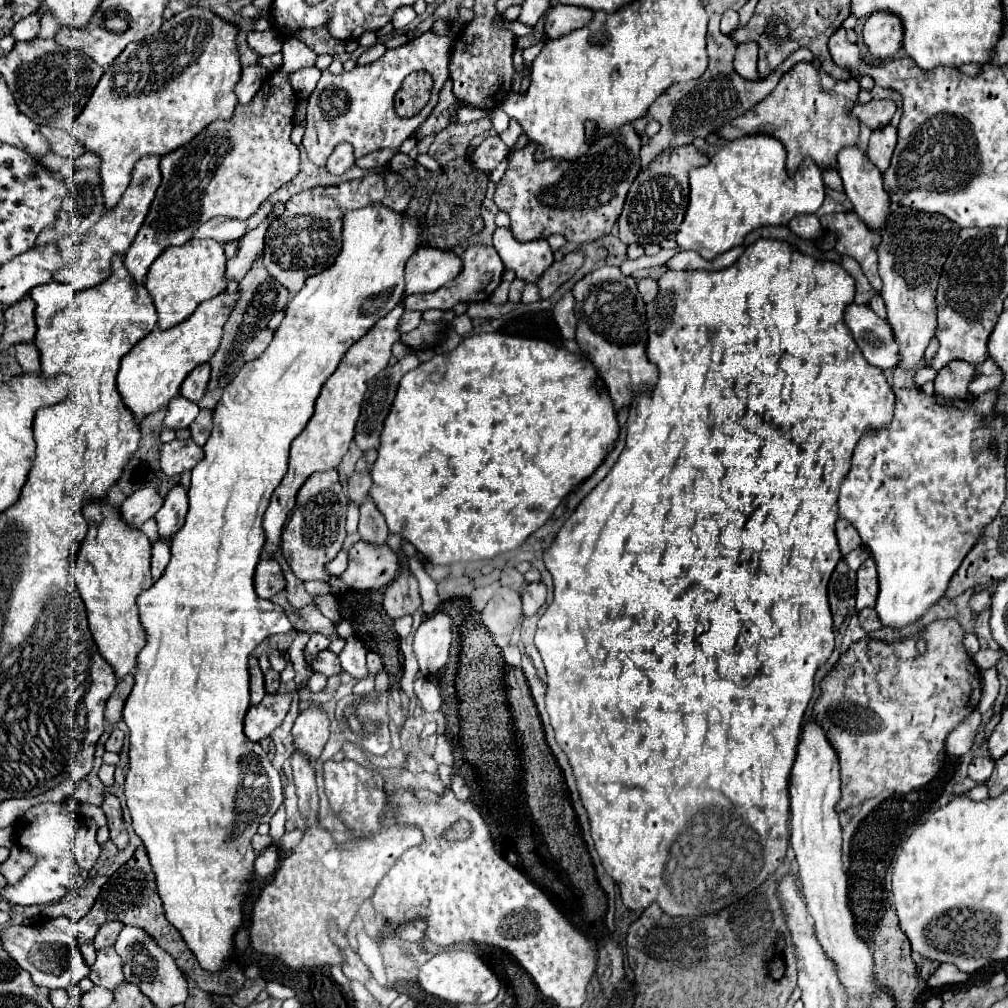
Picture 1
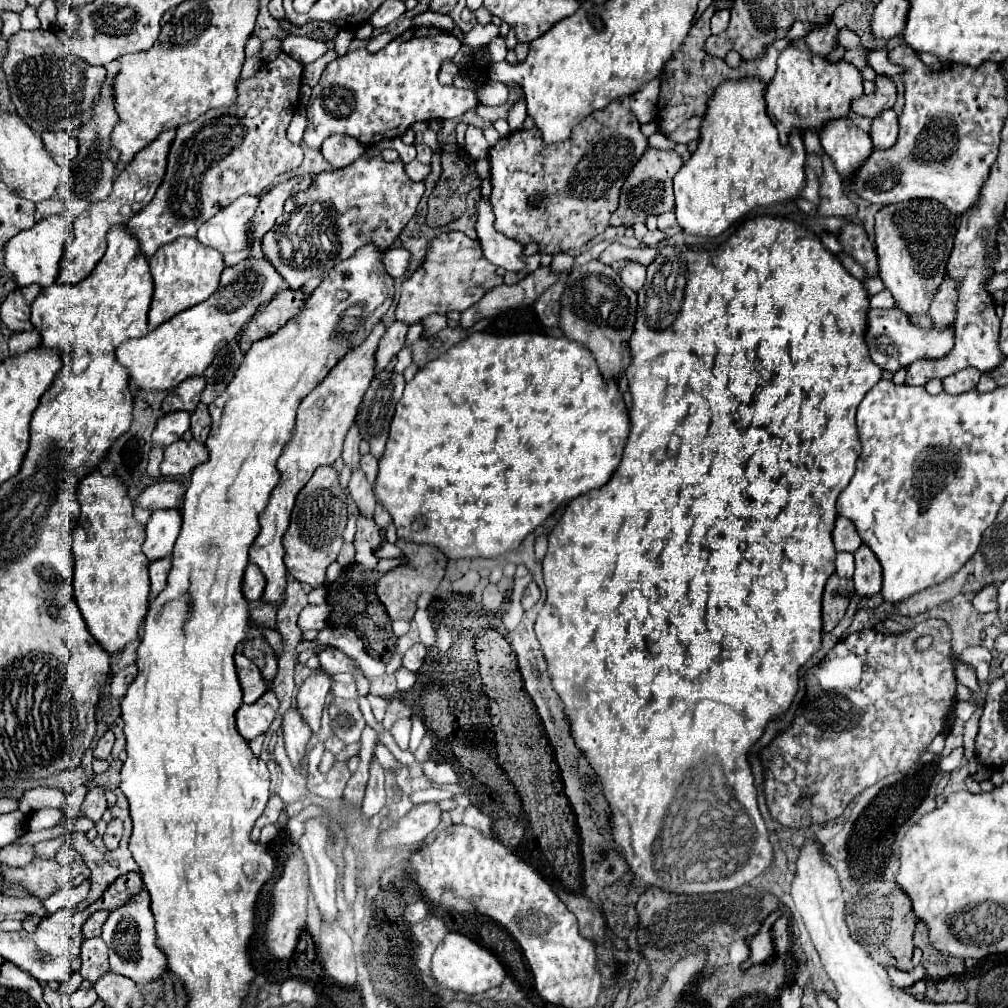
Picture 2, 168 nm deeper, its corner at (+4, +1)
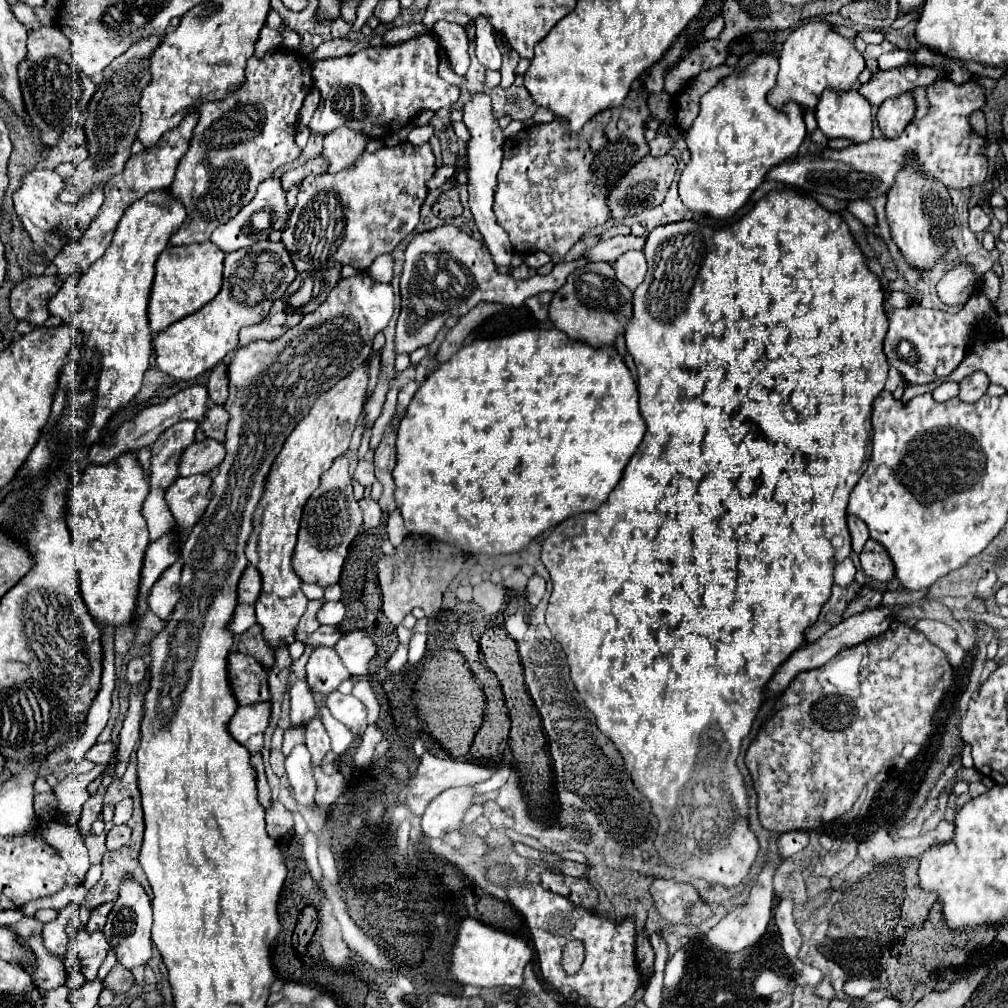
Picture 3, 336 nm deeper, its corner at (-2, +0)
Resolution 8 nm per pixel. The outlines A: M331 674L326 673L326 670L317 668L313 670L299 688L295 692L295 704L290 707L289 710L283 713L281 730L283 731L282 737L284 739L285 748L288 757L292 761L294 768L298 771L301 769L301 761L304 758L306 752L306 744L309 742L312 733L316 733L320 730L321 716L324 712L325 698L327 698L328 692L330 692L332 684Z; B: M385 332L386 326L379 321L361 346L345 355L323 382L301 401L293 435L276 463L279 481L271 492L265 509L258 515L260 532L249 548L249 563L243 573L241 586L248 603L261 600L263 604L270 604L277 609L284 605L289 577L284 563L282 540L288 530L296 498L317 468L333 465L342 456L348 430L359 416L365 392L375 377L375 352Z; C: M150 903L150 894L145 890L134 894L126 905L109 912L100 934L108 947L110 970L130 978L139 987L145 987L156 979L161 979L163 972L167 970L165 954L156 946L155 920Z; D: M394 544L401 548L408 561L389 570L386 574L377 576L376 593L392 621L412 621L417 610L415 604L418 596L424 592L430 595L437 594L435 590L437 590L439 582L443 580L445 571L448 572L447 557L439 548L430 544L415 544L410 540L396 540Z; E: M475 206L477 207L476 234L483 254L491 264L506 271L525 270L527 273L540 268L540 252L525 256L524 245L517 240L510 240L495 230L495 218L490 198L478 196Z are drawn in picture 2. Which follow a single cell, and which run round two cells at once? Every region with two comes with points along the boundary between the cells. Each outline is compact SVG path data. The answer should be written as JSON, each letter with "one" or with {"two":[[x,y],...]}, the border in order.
{"A":{"two":[[295,705],[297,711],[306,721],[312,732]]},"B":{"two":[[249,563],[252,562],[260,570],[265,580],[260,599]]},"C":"one","D":"one","E":"one"}

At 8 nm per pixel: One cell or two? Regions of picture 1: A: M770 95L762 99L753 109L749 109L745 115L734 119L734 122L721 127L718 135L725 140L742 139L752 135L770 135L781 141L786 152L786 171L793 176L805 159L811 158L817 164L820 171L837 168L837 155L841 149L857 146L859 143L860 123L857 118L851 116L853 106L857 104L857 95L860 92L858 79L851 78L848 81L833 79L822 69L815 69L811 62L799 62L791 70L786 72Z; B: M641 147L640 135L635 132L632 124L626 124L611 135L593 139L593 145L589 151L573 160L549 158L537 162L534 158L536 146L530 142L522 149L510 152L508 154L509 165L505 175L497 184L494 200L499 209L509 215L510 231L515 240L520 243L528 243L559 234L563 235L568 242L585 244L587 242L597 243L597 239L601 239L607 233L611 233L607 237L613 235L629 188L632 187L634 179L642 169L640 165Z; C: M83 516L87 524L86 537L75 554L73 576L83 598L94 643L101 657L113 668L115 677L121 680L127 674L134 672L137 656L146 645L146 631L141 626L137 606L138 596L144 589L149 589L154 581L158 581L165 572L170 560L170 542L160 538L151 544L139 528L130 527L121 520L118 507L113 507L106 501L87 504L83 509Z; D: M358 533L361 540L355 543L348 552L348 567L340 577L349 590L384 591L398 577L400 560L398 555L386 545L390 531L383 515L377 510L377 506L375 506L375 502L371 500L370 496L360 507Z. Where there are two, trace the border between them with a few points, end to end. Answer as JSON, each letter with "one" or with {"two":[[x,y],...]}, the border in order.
{"A":"one","B":"one","C":{"two":[[152,544],[150,571],[151,577],[154,580]]},"D":{"two":[[360,541],[364,540],[377,545],[380,543],[385,544]]}}

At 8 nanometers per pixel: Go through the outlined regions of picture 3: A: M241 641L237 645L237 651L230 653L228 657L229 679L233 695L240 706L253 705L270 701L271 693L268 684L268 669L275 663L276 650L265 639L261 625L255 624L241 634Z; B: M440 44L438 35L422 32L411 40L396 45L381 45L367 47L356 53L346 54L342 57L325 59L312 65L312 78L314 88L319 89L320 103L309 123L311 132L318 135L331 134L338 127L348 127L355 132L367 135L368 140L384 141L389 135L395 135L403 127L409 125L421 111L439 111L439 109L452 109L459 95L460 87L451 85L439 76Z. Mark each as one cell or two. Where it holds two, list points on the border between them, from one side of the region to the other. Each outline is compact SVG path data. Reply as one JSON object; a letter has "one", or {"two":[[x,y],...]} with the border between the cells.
{"A":{"two":[[237,650],[254,657],[267,670]]},"B":"one"}

